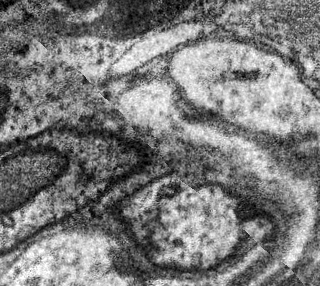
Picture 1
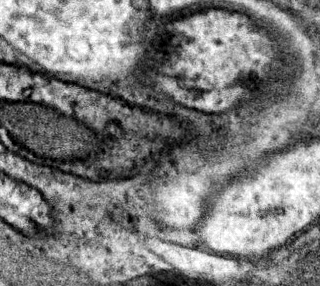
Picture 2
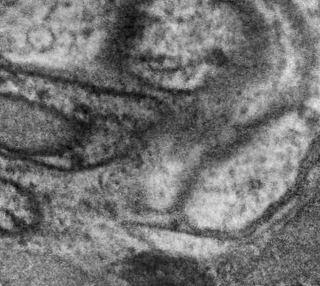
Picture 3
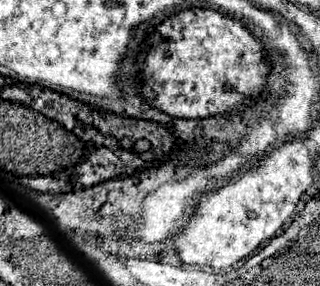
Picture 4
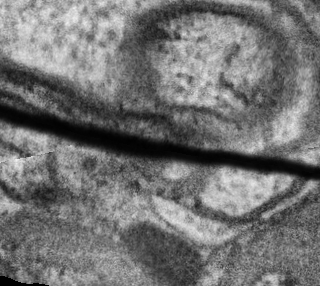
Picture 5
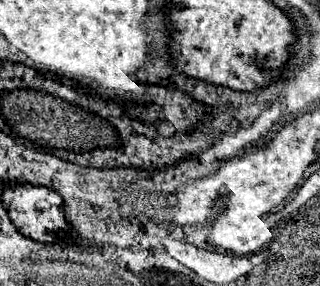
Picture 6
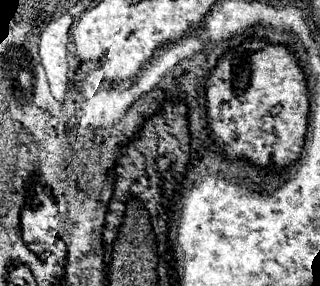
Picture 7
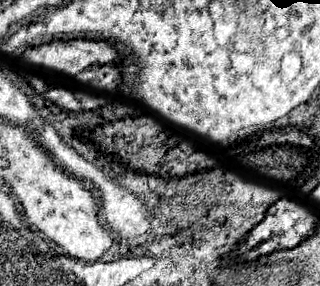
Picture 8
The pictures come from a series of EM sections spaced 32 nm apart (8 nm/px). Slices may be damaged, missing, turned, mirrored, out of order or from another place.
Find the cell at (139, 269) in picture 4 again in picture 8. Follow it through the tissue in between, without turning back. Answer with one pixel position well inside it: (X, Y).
(100, 277)

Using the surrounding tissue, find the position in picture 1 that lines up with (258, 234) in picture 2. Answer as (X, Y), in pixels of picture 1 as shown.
(228, 55)

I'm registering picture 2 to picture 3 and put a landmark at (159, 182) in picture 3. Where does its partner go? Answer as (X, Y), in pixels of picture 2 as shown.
(184, 202)

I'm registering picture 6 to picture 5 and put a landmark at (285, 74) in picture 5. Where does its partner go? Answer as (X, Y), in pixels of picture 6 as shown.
(296, 44)

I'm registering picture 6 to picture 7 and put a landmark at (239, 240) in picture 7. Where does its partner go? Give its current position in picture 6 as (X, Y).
(104, 13)

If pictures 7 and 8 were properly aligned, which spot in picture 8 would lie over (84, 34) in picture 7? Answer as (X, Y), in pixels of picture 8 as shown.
(90, 247)

